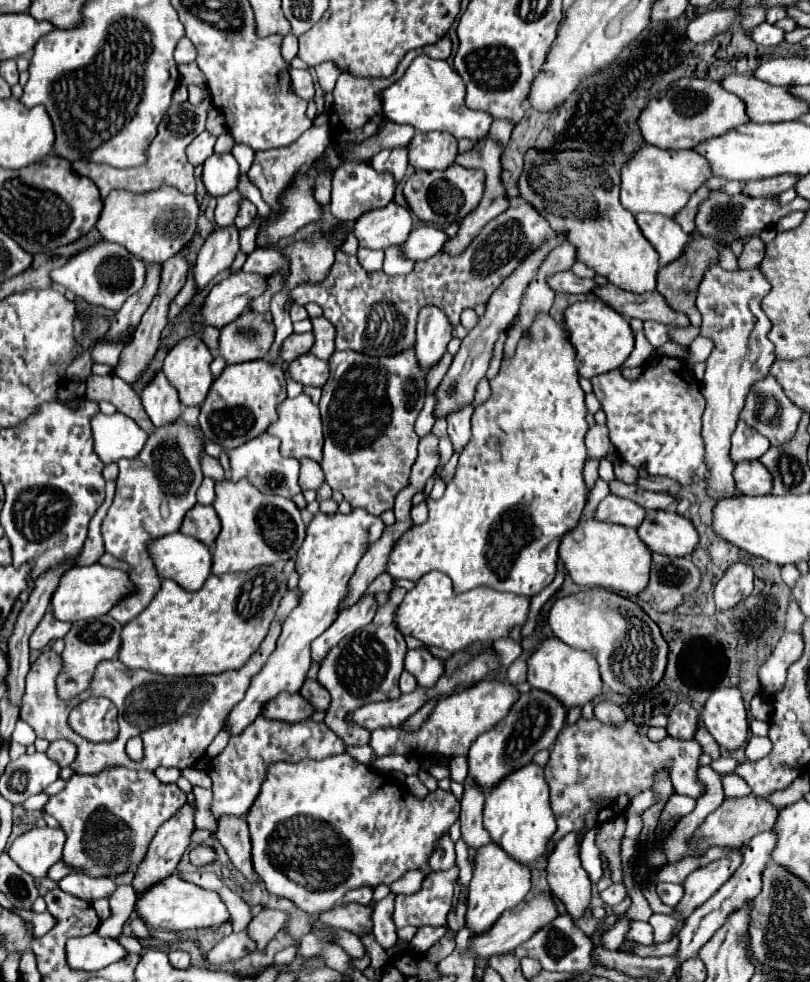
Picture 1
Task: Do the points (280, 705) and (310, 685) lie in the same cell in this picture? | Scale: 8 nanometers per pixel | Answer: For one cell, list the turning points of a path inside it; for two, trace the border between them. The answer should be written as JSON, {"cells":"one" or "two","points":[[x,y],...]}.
{"cells":"two","points":[[299,693],[301,696],[303,696],[304,701],[308,701],[308,703],[312,706],[312,709],[315,709],[316,711]]}

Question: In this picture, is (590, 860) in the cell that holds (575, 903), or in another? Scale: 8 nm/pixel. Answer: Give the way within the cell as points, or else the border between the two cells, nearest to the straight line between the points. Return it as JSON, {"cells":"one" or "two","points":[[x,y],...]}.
{"cells":"two","points":[[582,836],[580,854],[581,863],[583,868],[585,868],[586,872],[588,873],[588,876],[592,884]]}

